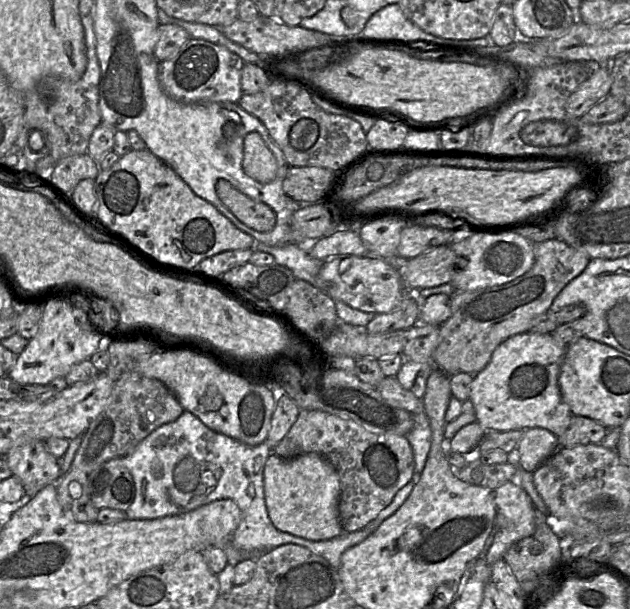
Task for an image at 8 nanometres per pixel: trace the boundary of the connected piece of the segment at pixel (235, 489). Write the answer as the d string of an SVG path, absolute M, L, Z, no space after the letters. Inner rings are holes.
M184 410L175 421L163 424L155 429L145 437L132 452L123 457L124 464L129 469L135 485L134 500L125 511L127 518L156 519L179 515L215 500L231 499L238 505L241 512L240 522L233 532L232 537L229 539L231 545L236 549L245 553L262 554L281 545L296 544L325 558L333 568L338 569L341 564L342 554L350 547L362 542L374 532L386 518L396 512L406 501L414 487L414 483L411 481L402 487L395 494L391 503L380 511L377 517L369 522L363 529L352 533L342 532L339 536L330 540L310 541L276 529L269 519L264 498L263 470L271 453L272 449L266 442L256 446L243 444L229 436L211 430L194 414Z

